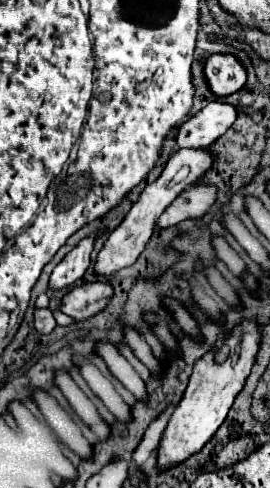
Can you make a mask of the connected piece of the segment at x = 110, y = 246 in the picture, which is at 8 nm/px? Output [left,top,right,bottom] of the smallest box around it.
[94,150,212,276]

